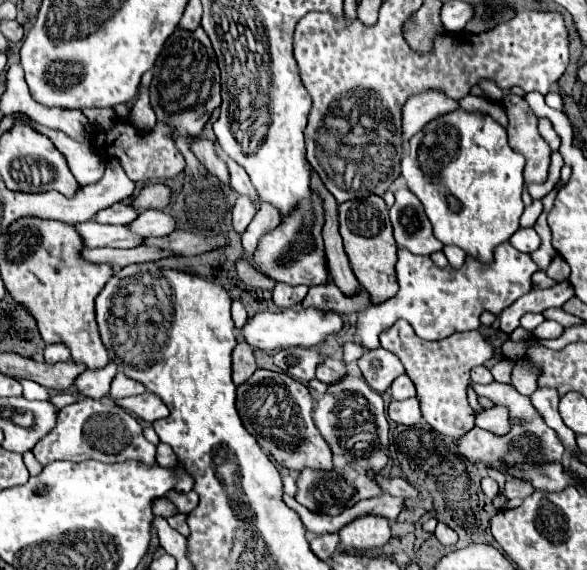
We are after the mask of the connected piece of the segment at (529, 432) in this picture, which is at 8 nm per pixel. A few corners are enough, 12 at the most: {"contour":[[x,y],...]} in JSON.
{"contour":[[473,384],[509,410],[505,436],[473,426],[459,454],[499,472],[501,462],[561,462],[557,432],[511,384]]}

